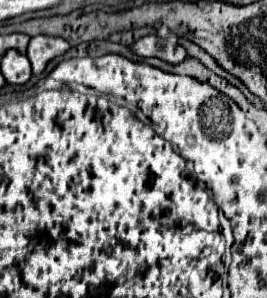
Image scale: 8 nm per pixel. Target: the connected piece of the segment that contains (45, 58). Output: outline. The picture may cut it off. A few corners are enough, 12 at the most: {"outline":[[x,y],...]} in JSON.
{"outline":[[33,37],[27,57],[35,75],[71,45],[61,37]]}

